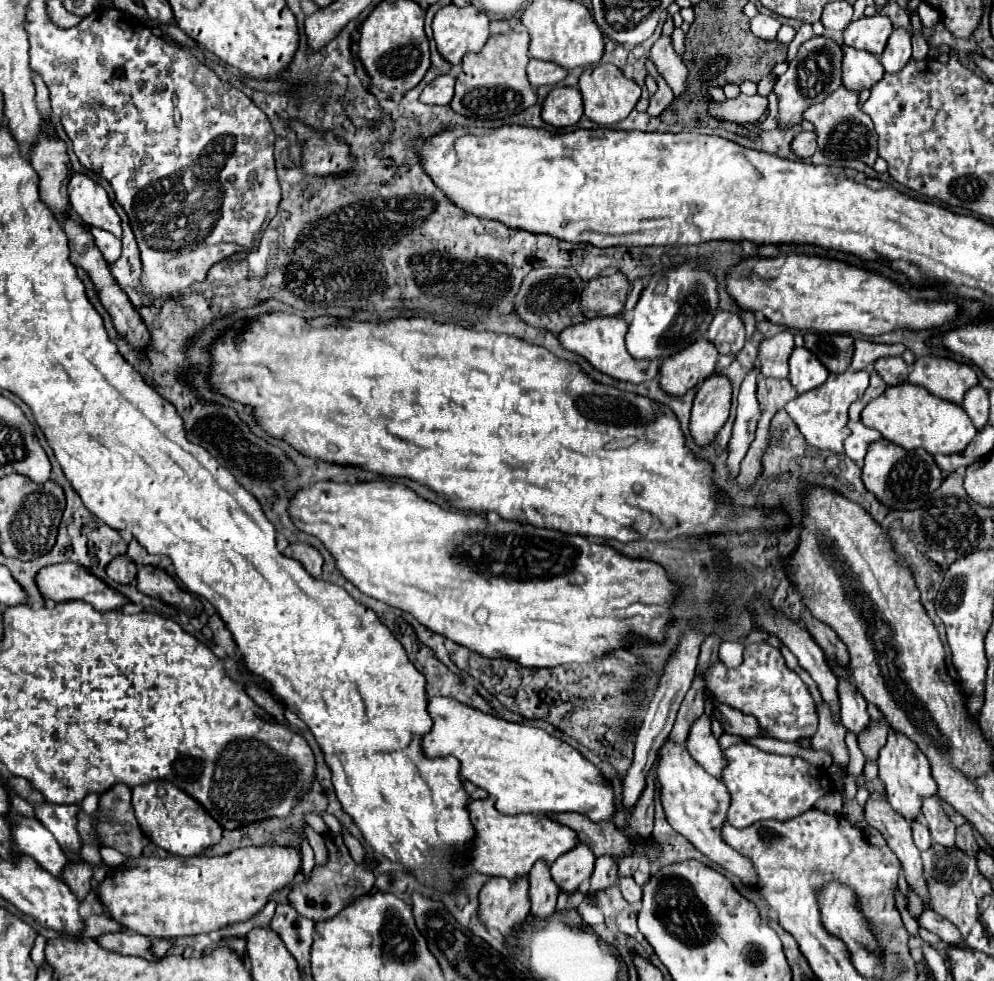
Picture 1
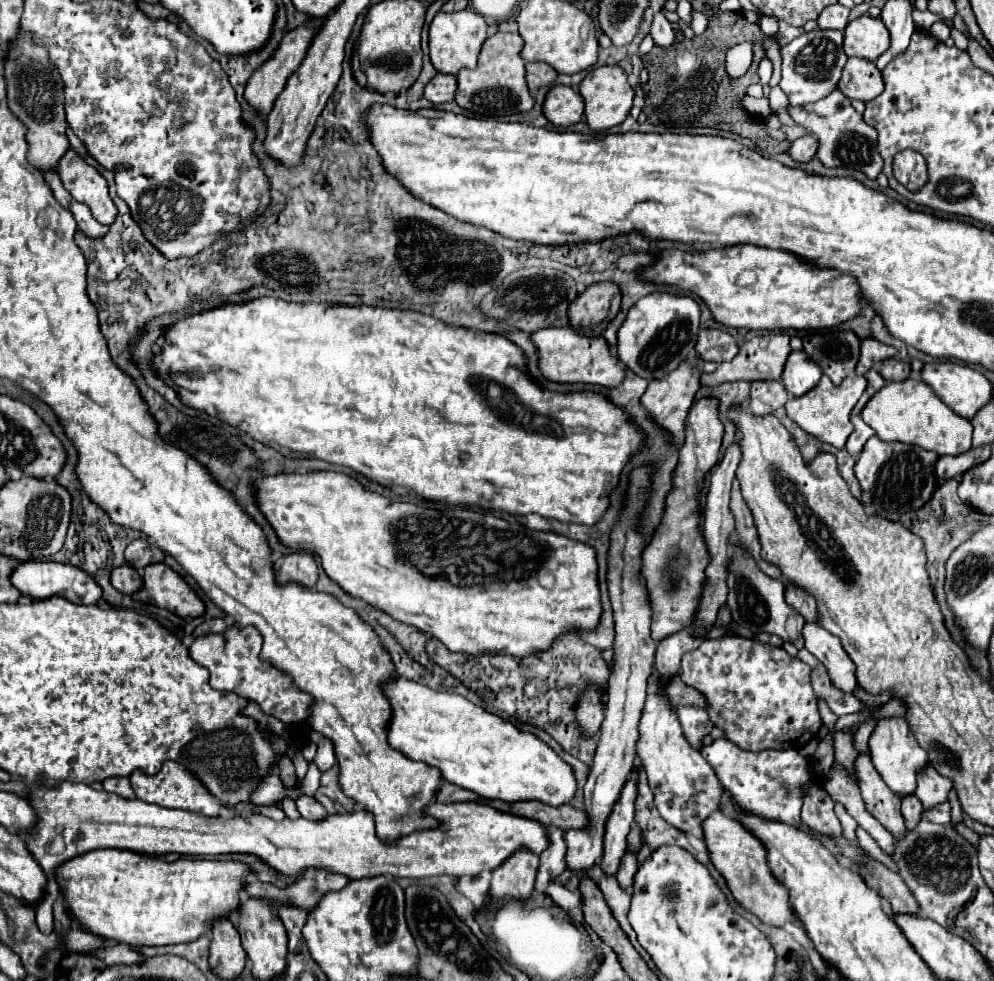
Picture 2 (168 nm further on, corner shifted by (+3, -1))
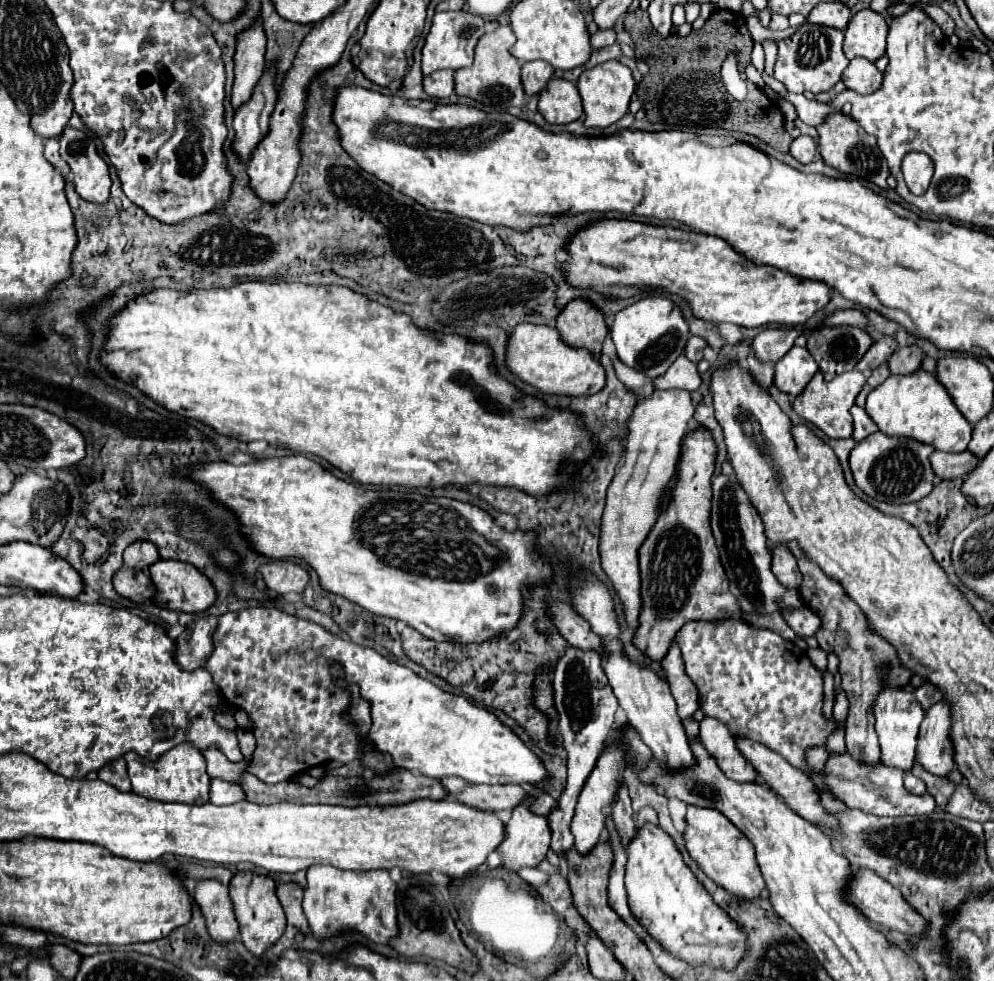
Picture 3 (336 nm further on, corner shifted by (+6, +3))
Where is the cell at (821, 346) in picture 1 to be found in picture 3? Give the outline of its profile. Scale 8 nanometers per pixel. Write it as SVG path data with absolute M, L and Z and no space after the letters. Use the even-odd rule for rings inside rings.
M835 325L823 327L807 335L807 349L819 365L825 381L851 371L873 343L871 335L861 327Z

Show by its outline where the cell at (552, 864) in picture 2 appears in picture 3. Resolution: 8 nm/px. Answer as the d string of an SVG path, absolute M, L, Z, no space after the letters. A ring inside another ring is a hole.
M569 647L553 673L553 693L555 693L555 711L559 717L559 733L563 747L567 751L567 787L559 795L559 807L547 815L551 829L551 849L559 855L565 855L573 847L573 835L569 831L569 823L573 817L573 809L577 805L577 797L589 773L595 767L595 761L603 749L603 741L615 727L615 711L619 707L617 697L609 689L609 681L605 671L601 669L601 657L597 653L581 651L577 647Z

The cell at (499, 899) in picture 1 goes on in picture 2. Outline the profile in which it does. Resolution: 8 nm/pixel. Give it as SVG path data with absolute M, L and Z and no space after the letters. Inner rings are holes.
M518 849L492 873L490 895L506 897L518 895L518 899L528 899L534 889L534 879L538 873L540 857L530 849Z

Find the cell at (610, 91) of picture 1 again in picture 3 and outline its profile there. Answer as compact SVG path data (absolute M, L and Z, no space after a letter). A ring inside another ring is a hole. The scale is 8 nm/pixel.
M613 59L613 61L601 63L593 69L585 69L579 75L577 89L583 97L583 109L585 109L583 123L585 123L585 127L609 127L609 125L617 123L629 111L629 99L635 91L635 81L633 81L629 67L625 67L623 63Z

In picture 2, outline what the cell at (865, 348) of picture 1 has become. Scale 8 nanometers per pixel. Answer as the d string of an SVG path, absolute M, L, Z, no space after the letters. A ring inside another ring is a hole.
M864 339L862 341L862 347L860 347L860 359L858 359L858 367L856 367L856 373L858 375L866 375L876 363L880 361L886 361L890 357L896 357L898 351L890 345L884 345L876 339Z

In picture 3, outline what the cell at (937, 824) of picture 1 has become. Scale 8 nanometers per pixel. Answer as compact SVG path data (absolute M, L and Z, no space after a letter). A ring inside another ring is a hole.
M939 701L937 705L933 705L933 709L927 711L917 739L915 761L937 777L947 777L955 767L949 727L951 727L949 707L947 703Z

